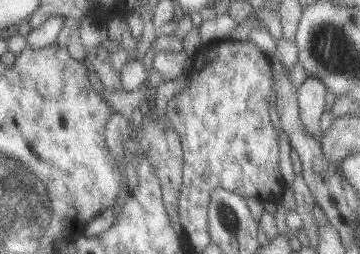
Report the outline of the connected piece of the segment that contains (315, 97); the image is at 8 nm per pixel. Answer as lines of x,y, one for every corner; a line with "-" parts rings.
306,76
295,90
298,116
303,129
319,141
322,131
319,130
319,117
323,112
326,87
313,76

